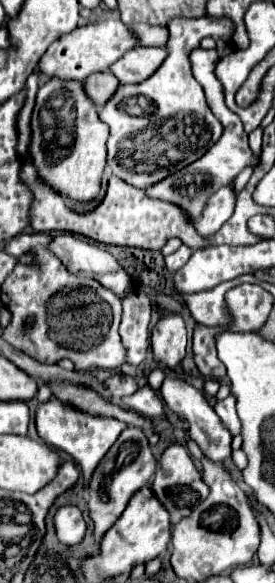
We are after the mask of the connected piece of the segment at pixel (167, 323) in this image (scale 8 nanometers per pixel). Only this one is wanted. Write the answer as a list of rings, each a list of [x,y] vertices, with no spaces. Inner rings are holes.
[[[178,313],[162,315],[150,333],[154,359],[170,369],[174,369],[184,359],[186,341],[188,341],[186,325],[182,315]]]

